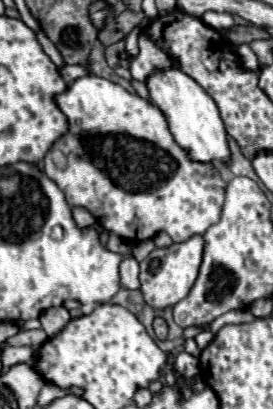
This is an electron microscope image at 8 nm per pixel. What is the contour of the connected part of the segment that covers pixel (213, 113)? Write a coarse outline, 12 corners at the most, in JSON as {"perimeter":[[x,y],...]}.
{"perimeter":[[178,68],[146,80],[190,160],[230,162],[218,106]]}

